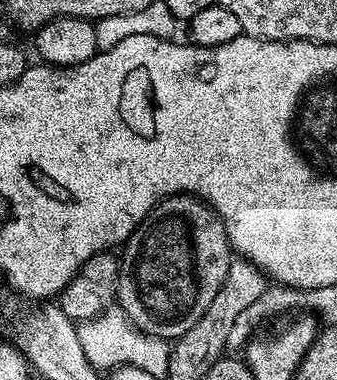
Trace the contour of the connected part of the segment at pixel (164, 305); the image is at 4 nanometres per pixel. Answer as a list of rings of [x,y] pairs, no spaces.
[[[170,195],[168,199],[162,199],[149,210],[144,221],[138,223],[125,240],[123,250],[117,268],[116,302],[135,330],[166,341],[176,341],[203,317],[203,313],[207,313],[207,305],[215,301],[215,293],[219,293],[219,285],[223,285],[231,262],[231,248],[223,221],[196,195]]]

